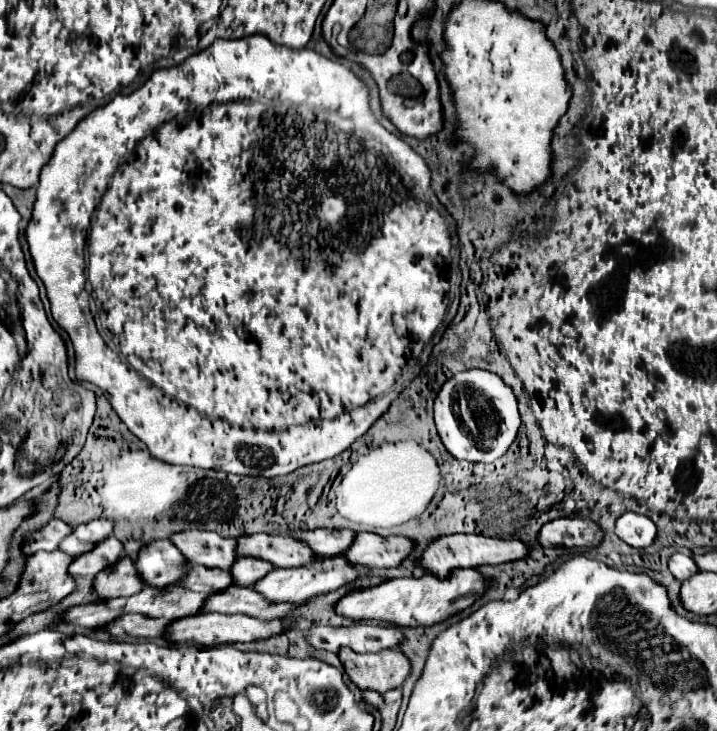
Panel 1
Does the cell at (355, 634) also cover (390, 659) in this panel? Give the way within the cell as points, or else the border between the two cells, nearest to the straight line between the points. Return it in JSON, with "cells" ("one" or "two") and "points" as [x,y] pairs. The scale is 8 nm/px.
{"cells":"two","points":[[338,654],[340,647],[349,647],[352,651],[357,651],[358,653],[377,653],[378,651],[383,651],[389,648],[398,649]]}

